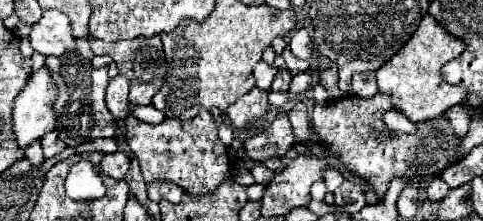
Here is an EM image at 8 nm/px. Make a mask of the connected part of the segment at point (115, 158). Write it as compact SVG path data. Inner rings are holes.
M124 152L104 154L104 158L100 160L100 174L122 180L124 174L128 172L128 166L130 166L130 158Z

